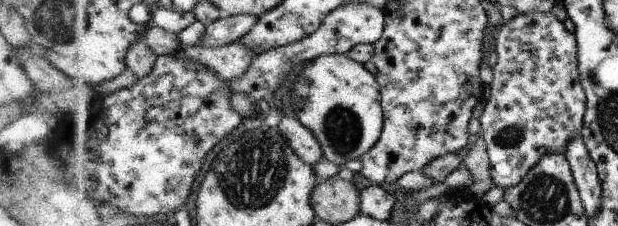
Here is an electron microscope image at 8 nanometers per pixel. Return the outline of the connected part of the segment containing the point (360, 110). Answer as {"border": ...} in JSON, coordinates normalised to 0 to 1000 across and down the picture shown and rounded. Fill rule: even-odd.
{"border":[[[560,239],[518,248],[481,319],[476,425],[482,447],[476,451],[476,504],[513,597],[523,642],[524,699],[549,743],[557,743],[565,708],[581,708],[612,628],[621,535],[613,460],[618,425],[607,332]]]}

